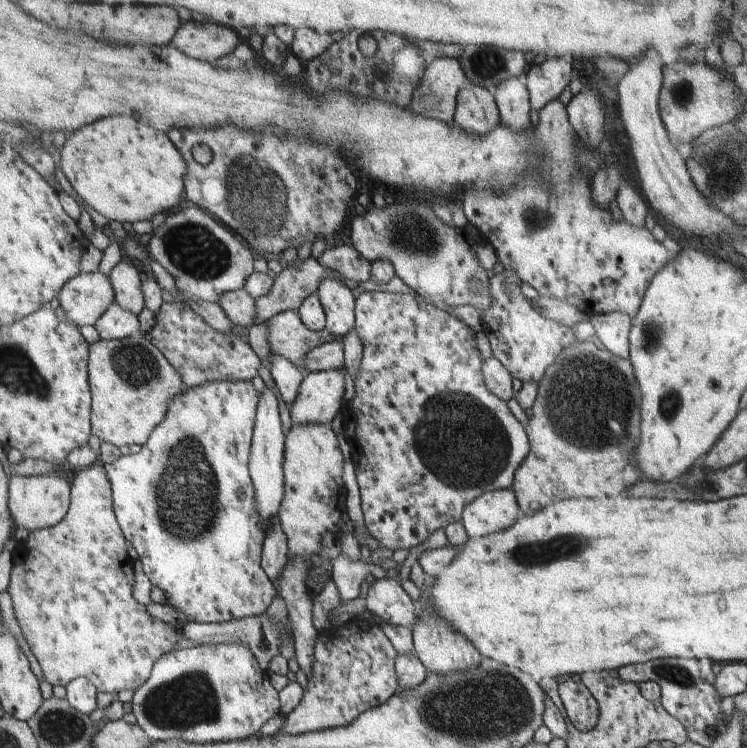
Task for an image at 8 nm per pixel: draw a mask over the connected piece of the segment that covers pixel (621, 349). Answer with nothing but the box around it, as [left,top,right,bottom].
[590,312,632,359]

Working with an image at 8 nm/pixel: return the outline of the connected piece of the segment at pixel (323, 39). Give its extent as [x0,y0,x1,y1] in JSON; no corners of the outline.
[291,26,332,62]

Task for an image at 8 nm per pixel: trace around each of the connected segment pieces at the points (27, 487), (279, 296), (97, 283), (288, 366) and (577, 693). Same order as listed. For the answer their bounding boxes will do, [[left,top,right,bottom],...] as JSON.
[[9,474,71,533],[255,257,329,324],[59,271,116,326],[270,355,306,407],[559,676,599,732]]

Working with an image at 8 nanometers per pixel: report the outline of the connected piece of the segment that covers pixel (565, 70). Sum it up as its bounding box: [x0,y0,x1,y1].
[524,58,573,114]

